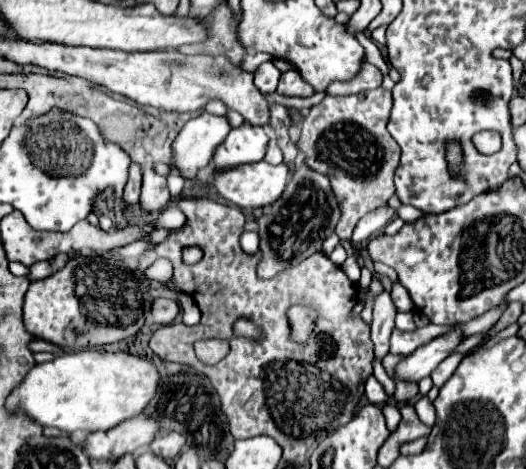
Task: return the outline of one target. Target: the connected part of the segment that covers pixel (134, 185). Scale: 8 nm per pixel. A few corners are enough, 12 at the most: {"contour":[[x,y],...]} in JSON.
{"contour":[[131,164],[125,202],[137,204],[141,192],[141,168]]}

